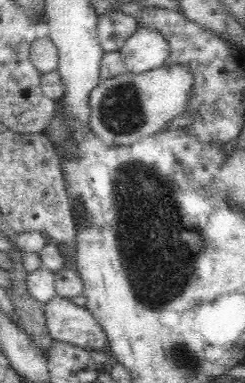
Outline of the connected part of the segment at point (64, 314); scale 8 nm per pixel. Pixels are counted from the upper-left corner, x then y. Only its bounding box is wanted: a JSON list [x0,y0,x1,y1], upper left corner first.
[44,295,107,351]

